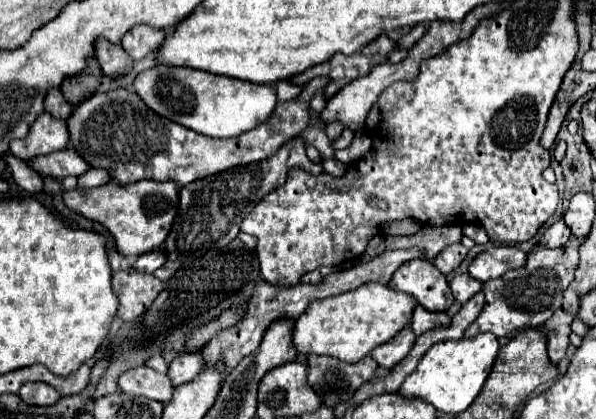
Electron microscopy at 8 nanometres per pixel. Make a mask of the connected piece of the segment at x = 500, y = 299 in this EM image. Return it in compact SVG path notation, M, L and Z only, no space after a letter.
M562 247L562 249L534 249L528 253L528 261L520 269L512 269L510 273L484 283L486 303L478 319L466 329L464 337L472 337L476 333L494 333L496 337L506 337L512 331L522 327L542 327L552 313L562 305L562 293L574 279L574 271L578 267L578 249Z

